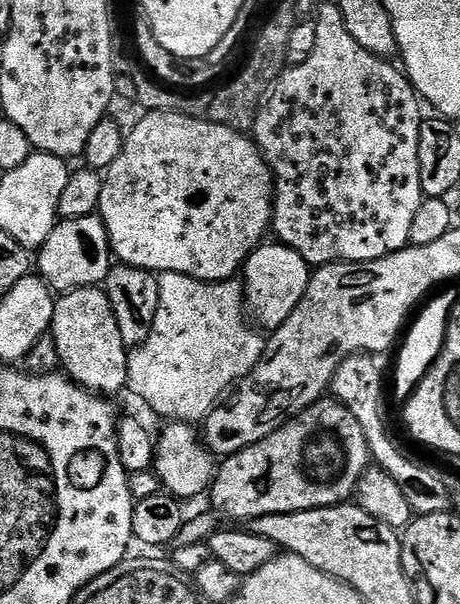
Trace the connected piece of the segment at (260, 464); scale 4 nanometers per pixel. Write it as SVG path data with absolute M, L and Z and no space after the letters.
M325 397L309 405L288 423L282 424L277 431L270 433L270 437L227 456L219 464L212 480L211 510L221 516L224 514L228 519L251 521L278 513L339 507L347 504L355 496L358 481L369 465L370 452L366 445L366 433L362 433L358 417L354 417L354 413L350 413L348 407L337 403L335 398Z

